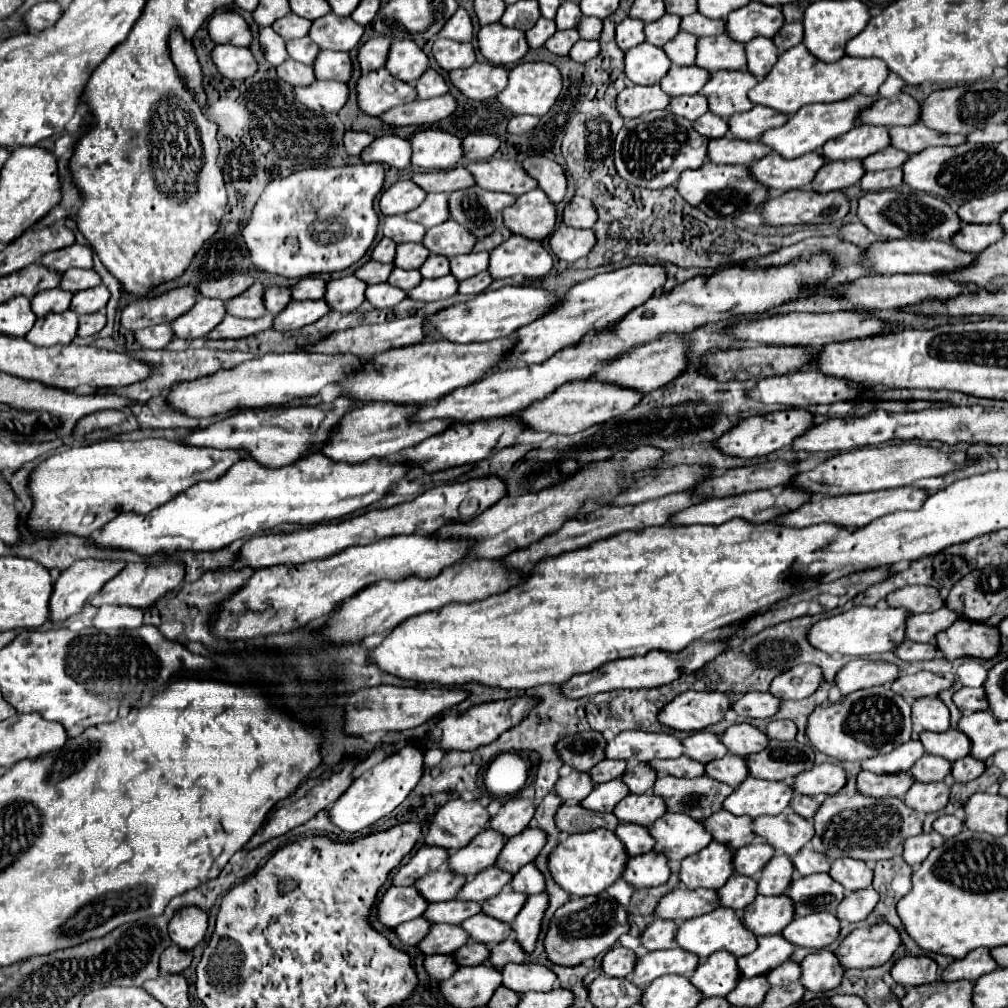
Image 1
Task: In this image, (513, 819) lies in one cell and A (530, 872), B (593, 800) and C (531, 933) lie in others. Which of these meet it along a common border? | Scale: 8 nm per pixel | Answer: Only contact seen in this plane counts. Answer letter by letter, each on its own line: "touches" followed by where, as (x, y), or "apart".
A: apart
B: apart
C: apart

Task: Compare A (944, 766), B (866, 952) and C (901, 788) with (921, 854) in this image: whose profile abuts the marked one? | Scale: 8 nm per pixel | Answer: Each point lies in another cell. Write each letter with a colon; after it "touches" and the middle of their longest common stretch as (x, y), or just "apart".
A: apart
B: apart
C: apart

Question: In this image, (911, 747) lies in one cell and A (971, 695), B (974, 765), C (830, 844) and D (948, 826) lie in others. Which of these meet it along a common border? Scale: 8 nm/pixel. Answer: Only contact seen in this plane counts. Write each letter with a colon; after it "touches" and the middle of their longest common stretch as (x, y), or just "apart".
A: apart
B: apart
C: apart
D: apart

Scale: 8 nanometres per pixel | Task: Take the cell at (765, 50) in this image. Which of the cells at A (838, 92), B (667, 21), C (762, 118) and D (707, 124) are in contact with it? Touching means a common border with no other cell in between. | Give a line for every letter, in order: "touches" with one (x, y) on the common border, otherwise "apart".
A: touches (771, 68)
B: apart
C: apart
D: apart

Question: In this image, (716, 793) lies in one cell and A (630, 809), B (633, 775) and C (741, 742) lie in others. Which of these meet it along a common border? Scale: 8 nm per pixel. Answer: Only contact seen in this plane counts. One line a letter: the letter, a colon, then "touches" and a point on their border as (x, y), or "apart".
A: touches (663, 799)
B: touches (654, 783)
C: apart

